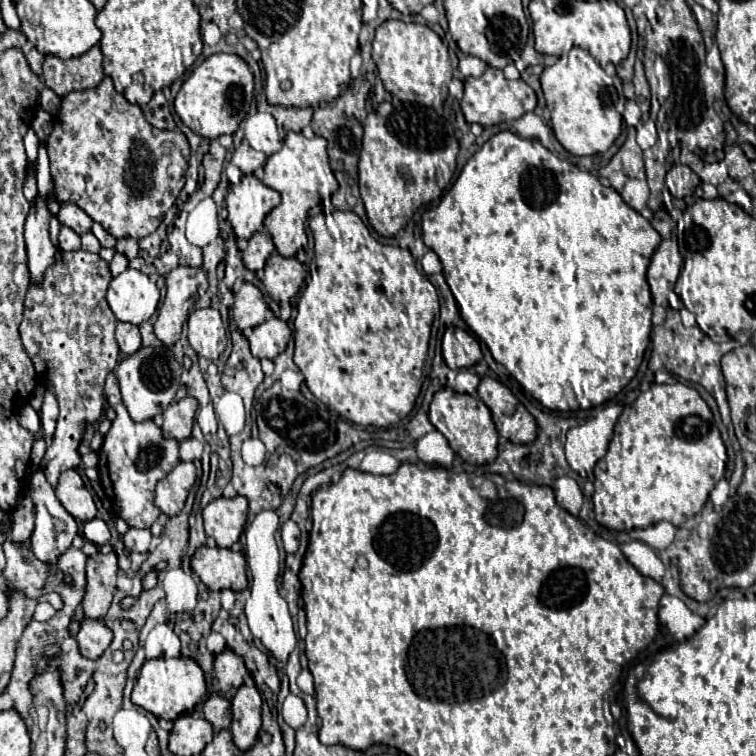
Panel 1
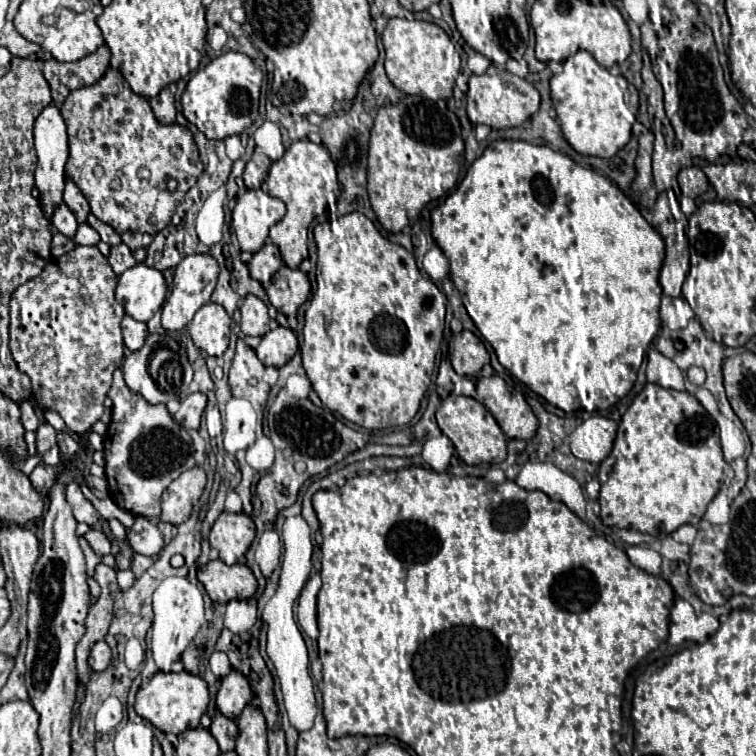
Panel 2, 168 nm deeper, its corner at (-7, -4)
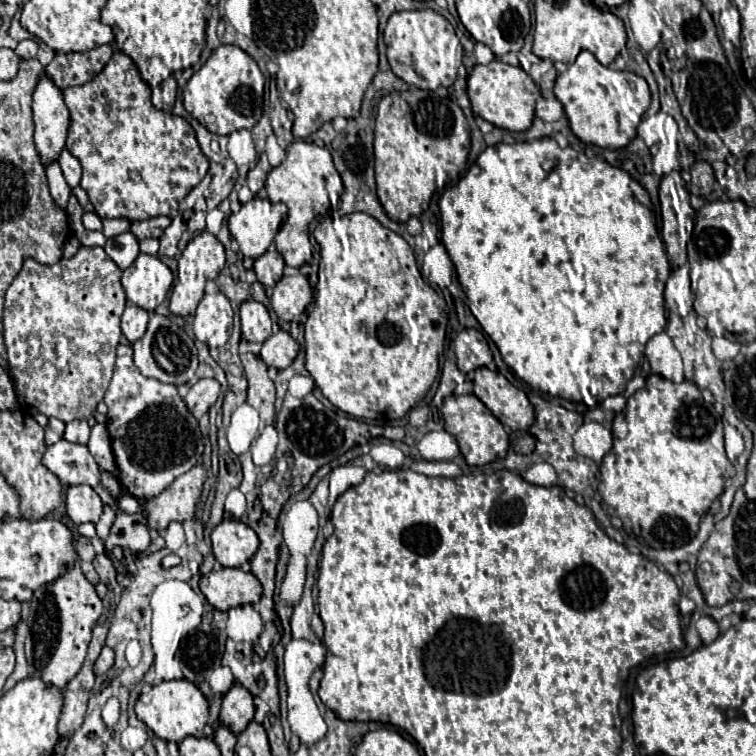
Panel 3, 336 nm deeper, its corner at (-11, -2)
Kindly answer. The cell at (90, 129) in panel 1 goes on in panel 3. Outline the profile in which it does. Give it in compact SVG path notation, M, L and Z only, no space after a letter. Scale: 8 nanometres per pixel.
M115 51L111 61L93 81L79 87L67 87L63 97L71 113L67 149L73 157L79 159L83 167L81 187L87 191L95 213L99 217L123 217L127 221L145 221L161 215L177 217L179 203L193 187L203 181L209 169L209 161L199 149L193 127L183 117L163 113L153 107L151 89L139 77L135 63L125 53Z

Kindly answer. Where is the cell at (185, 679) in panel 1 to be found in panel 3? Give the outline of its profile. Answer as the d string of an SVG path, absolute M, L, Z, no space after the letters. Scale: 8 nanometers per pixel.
M173 679L173 681L161 681L159 685L153 685L153 689L145 695L141 695L135 703L137 717L147 723L155 731L157 737L165 741L183 741L185 737L201 737L203 727L209 717L209 701L203 695L203 691L187 681L187 679Z

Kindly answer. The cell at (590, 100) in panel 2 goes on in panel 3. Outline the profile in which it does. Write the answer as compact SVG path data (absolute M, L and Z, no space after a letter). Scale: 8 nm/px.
M581 51L567 71L557 75L555 97L563 103L571 131L589 145L621 149L637 135L637 125L649 109L651 93L643 77L631 71L613 71L601 65L593 53Z

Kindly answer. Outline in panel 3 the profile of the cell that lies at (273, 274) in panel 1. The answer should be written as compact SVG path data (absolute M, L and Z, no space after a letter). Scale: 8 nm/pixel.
M301 273L291 277L281 277L271 295L271 307L279 319L291 321L313 301L313 289Z

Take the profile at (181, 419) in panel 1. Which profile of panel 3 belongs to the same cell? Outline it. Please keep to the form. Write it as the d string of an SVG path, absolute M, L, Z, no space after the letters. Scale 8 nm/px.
M199 379L183 399L195 419L201 419L219 397L219 383L215 379Z

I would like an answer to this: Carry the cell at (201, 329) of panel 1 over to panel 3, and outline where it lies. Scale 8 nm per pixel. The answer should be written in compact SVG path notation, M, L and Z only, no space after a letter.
M213 285L207 289L205 297L201 299L201 303L195 311L193 331L195 331L195 337L199 341L203 341L205 345L209 345L211 349L223 347L233 331L231 303Z

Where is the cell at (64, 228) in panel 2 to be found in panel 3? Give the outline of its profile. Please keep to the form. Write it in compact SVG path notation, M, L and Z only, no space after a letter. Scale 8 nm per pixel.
M57 163L51 165L51 169L45 169L45 173L47 173L47 179L49 179L49 189L51 189L51 197L53 197L55 205L65 211L71 189L69 189L69 185L67 185L67 181L65 181L59 165Z

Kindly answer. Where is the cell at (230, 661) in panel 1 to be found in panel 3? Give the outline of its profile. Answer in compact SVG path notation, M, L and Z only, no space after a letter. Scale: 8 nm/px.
M235 683L225 695L221 705L221 723L227 725L235 735L239 735L247 723L253 719L255 705L253 695L239 683Z

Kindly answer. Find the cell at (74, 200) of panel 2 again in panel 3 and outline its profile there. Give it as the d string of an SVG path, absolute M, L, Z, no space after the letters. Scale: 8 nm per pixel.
M65 149L59 157L59 165L61 165L61 171L63 171L63 177L65 181L69 183L69 187L79 187L79 181L81 181L81 165L75 157L71 157L71 153Z

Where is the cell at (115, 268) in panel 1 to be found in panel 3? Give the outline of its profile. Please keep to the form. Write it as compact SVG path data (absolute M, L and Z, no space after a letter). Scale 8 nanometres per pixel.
M131 231L121 233L117 237L111 237L105 245L105 253L117 263L117 267L121 271L125 271L127 267L133 265L133 261L139 255L139 241L135 239L135 235Z

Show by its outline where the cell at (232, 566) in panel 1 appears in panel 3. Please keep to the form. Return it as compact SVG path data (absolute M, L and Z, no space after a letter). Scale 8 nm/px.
M239 567L215 569L201 577L199 587L207 601L219 611L227 611L235 605L255 605L263 593L259 579Z

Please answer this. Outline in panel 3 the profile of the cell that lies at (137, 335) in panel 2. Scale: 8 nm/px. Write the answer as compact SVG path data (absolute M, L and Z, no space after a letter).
M131 303L125 307L123 317L121 317L121 329L123 329L123 335L127 337L129 343L135 343L143 337L145 329L147 329L147 321L149 321L147 311L143 311Z

